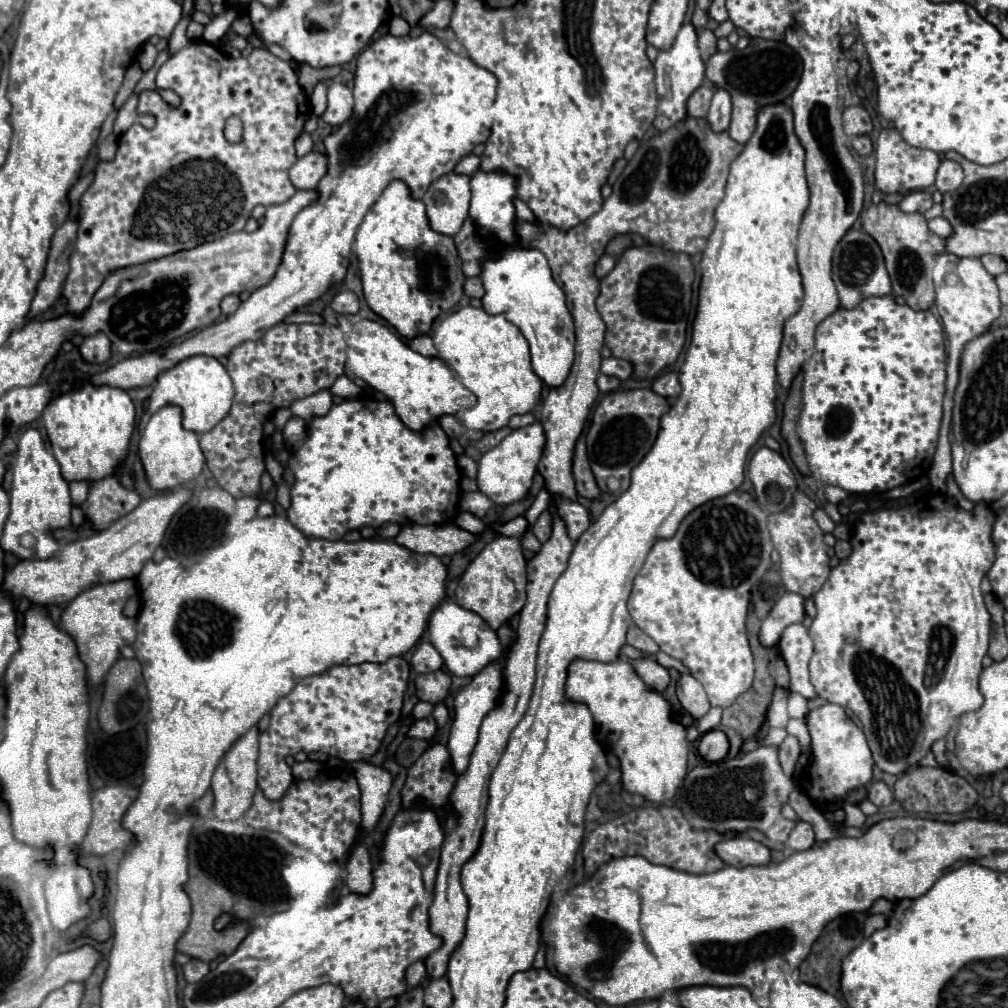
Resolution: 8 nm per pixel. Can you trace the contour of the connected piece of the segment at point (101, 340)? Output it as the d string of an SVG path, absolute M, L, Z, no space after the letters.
M97 332L93 336L87 336L79 350L87 362L101 364L101 362L109 360L109 356L111 356L111 340L103 332Z

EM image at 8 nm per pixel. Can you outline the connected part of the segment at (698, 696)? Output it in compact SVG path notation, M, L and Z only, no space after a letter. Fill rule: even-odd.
M681 674L677 680L677 698L683 704L683 710L687 710L693 718L701 718L709 712L709 700L703 690L703 686L691 676L691 674ZM699 700L699 704L697 704Z

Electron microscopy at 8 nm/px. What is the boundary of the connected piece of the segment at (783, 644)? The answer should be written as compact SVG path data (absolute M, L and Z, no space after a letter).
M791 624L783 630L779 640L779 652L789 668L789 688L803 694L805 698L815 698L815 688L809 682L809 660L813 656L813 642L803 624Z

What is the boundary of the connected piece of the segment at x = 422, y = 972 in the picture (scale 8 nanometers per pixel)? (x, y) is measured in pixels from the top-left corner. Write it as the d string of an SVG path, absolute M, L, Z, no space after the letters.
M415 962L407 968L407 984L413 988L413 986L421 986L425 984L427 980L427 968L425 968L425 962Z

